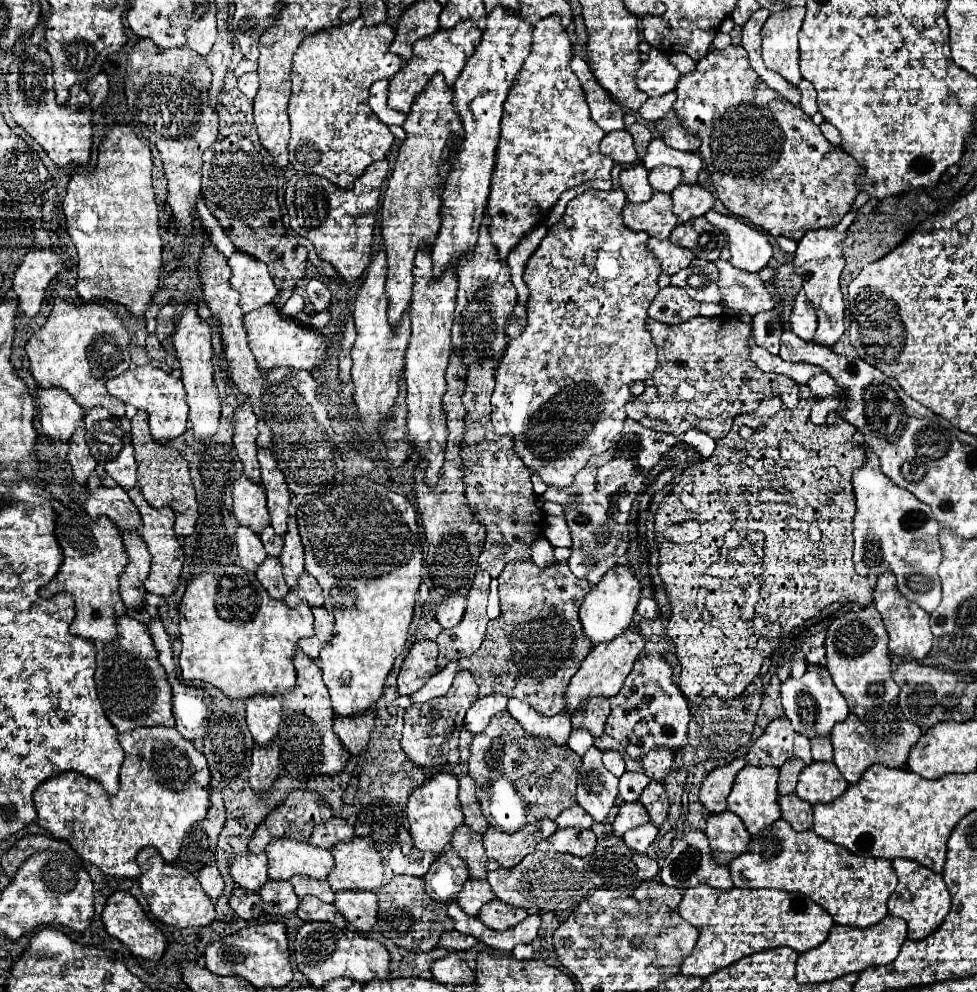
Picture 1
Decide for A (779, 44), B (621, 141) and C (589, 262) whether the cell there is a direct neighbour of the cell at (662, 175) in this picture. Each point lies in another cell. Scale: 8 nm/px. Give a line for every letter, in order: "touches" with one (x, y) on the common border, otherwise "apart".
A: apart
B: apart
C: apart

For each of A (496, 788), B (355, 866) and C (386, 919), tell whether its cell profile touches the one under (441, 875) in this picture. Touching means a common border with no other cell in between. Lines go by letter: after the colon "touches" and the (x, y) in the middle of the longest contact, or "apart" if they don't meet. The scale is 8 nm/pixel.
A: apart
B: apart
C: touches (430, 896)

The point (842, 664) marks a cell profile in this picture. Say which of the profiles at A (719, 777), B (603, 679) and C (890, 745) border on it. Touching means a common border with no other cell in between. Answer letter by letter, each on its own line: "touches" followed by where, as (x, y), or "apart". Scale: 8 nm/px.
A: apart
B: apart
C: touches (871, 708)

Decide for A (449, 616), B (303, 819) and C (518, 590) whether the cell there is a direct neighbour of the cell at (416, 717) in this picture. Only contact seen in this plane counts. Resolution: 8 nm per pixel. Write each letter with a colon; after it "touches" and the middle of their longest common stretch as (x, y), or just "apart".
A: apart
B: apart
C: touches (473, 678)

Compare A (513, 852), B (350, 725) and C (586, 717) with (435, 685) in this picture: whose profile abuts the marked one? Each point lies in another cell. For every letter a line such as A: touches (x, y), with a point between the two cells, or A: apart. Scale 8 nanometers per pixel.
A: apart
B: apart
C: apart

